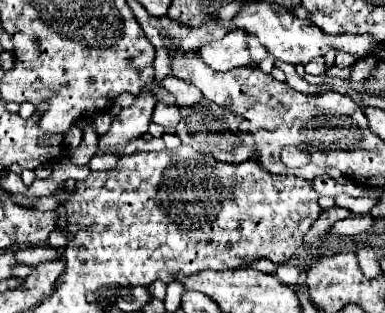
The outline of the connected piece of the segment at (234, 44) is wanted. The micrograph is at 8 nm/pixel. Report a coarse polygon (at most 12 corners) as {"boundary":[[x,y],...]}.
{"boundary":[[231,29],[201,47],[201,59],[215,71],[251,63],[245,33]]}

